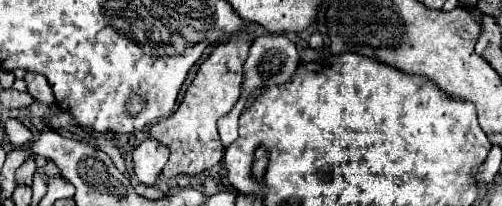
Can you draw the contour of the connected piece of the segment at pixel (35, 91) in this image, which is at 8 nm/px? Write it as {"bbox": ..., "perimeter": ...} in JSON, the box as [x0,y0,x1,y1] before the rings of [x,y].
{"bbox":[23,72,55,106],"perimeter":[[[27,72],[23,76],[25,84],[27,84],[27,92],[41,104],[45,106],[53,106],[55,104],[55,98],[53,98],[53,92],[51,92],[51,86],[47,82],[45,76],[41,74],[35,74],[35,72]]]}

